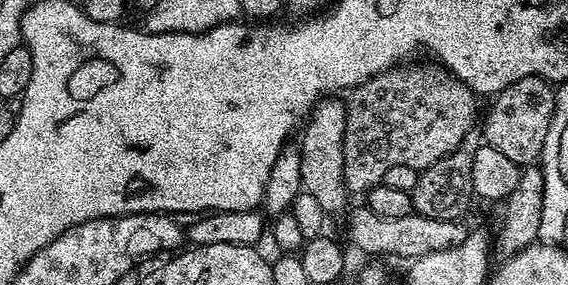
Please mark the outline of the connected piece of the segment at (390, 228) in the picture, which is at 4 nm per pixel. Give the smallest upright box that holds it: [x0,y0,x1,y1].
[347,206,469,260]

